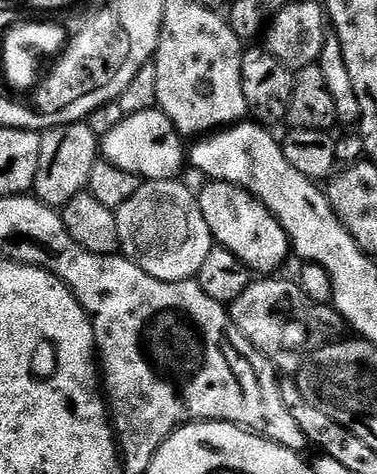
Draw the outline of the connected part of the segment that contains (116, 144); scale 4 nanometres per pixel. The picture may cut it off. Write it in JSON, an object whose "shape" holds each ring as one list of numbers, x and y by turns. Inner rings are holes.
{"shape":[[157,108,148,112,136,112,127,114,100,139,100,154,105,161,116,164,116,168,124,168,124,172,132,172,147,182,159,182,160,180,174,180,188,162,188,150,184,145,183,135,164,116,164,112]]}

